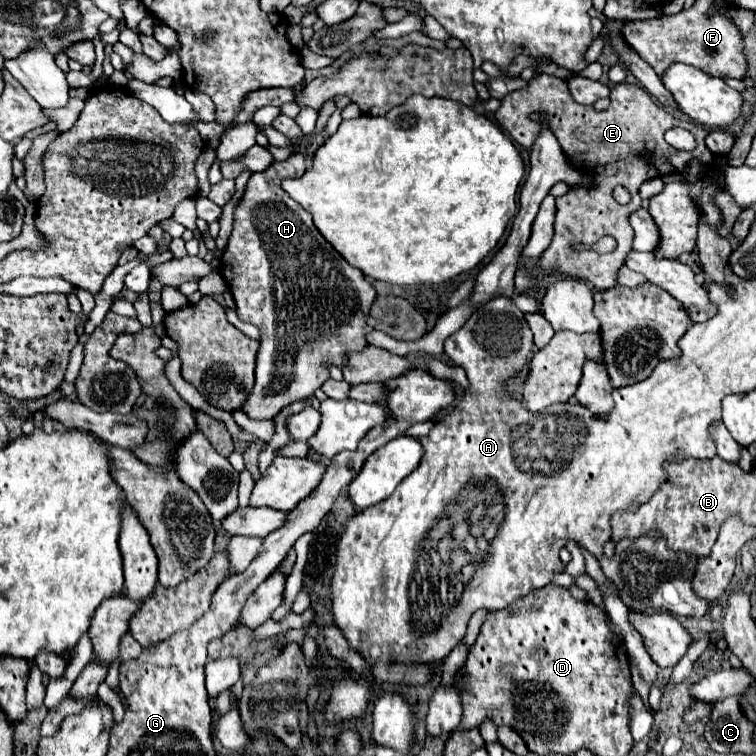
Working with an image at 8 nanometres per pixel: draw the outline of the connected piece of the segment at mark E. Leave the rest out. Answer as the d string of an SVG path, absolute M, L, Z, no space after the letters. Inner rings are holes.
M541 73L539 77L531 79L523 89L511 91L501 99L501 107L493 113L493 119L501 129L507 131L507 135L531 151L531 145L535 143L539 129L543 123L531 121L529 113L539 113L541 119L545 119L547 127L557 137L563 153L573 163L579 163L579 169L589 175L589 183L569 185L569 191L561 197L557 197L557 217L555 217L555 237L547 251L541 257L539 269L559 271L571 277L577 277L585 283L589 283L595 289L611 289L617 285L615 275L621 265L625 265L625 257L631 251L633 243L633 231L629 225L631 211L637 211L641 207L639 187L643 181L669 175L669 173L683 173L691 161L699 161L703 165L703 175L719 173L717 159L719 155L713 155L707 145L705 137L709 135L709 129L703 125L681 121L675 115L661 109L657 103L653 103L651 95L635 85L635 83L617 83L611 91L611 105L607 111L595 111L593 107L577 103L569 87L563 79L551 77ZM675 125L681 125L689 129L695 135L697 147L693 151L677 151L671 145L665 143L663 133ZM623 185L631 193L631 201L627 205L619 205L613 199L613 187ZM611 235L617 241L615 251L601 255L597 251L583 251L575 253L573 243L585 243L593 245L601 237Z

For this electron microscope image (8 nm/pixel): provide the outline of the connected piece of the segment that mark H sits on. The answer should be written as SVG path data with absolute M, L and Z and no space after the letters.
M309 145L293 151L285 161L273 161L267 171L253 173L249 177L245 193L235 209L233 233L221 255L221 275L237 303L239 319L261 331L255 387L241 407L247 417L255 421L275 419L291 403L311 397L315 389L329 379L325 363L343 367L345 353L367 347L365 335L373 331L367 325L367 315L371 303L375 301L375 289L365 281L365 275L359 269L343 261L343 257L323 239L323 235L319 235L311 215L289 195L285 195L285 191L281 191L283 179L303 175L307 149Z

